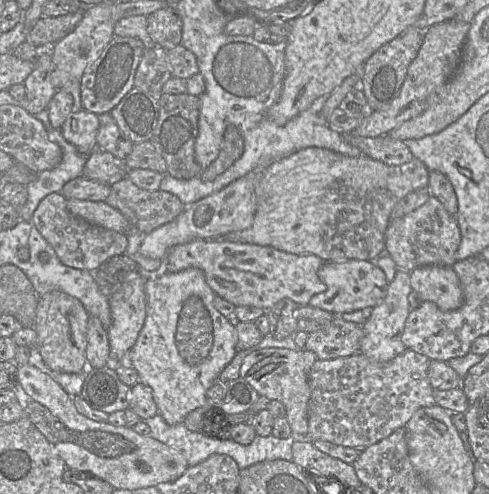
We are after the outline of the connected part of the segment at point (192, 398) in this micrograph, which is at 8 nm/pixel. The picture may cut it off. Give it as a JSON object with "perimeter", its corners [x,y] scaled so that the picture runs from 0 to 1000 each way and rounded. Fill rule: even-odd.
{"perimeter":[[[384,543],[366,551],[350,553],[331,545],[331,549],[315,559],[301,559],[297,575],[299,595],[299,642],[290,666],[274,700],[260,717],[260,735],[274,743],[282,755],[282,773],[311,787],[313,806],[323,826],[323,838],[346,860],[372,856],[391,832],[415,822],[423,814],[423,791],[440,775],[456,747],[474,731],[485,713],[485,674],[481,666],[479,646],[456,640],[438,619],[438,603],[442,595],[427,581],[419,567],[417,553],[405,543]]]}

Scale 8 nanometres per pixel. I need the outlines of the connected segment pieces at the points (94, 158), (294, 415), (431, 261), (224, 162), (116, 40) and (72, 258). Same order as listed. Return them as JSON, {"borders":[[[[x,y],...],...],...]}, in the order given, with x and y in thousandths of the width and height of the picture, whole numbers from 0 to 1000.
{"borders":[[[[196,300],[180,316],[168,354],[229,377],[258,358],[264,344],[256,324]]],[[[538,704],[513,711],[491,743],[491,763],[501,767],[532,802],[573,812],[585,830],[585,848],[595,881],[624,885],[630,874],[630,816],[634,783],[630,759],[648,721],[632,709],[593,709],[587,704]]],[[[888,397],[822,441],[800,445],[787,468],[787,510],[816,547],[840,551],[853,540],[879,536],[924,538],[943,490],[935,443],[920,435]]],[[[474,251],[466,253],[446,318],[409,350],[407,358],[417,368],[436,366],[493,318],[497,304],[499,287],[487,259]]],[[[233,73],[166,158],[170,221],[200,233],[223,229],[274,176],[276,150],[294,103],[297,93],[286,79]]],[[[125,389],[104,391],[80,411],[65,439],[65,451],[131,536],[196,551],[219,524],[256,514],[260,476],[186,453],[149,435],[137,423],[135,405]]]]}

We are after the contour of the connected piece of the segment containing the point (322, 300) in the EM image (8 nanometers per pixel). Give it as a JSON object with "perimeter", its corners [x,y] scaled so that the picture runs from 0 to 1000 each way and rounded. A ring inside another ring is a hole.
{"perimeter":[[[753,526],[663,530],[650,545],[652,565],[667,577],[663,591],[636,601],[630,617],[677,632],[685,640],[730,628],[755,630],[791,597],[793,571],[787,553]]]}

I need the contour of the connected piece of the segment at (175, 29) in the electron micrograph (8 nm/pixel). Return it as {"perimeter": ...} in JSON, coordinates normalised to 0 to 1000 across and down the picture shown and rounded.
{"perimeter":[[[356,10],[319,20],[301,32],[301,61],[319,91],[346,101],[368,89],[374,45]]]}

